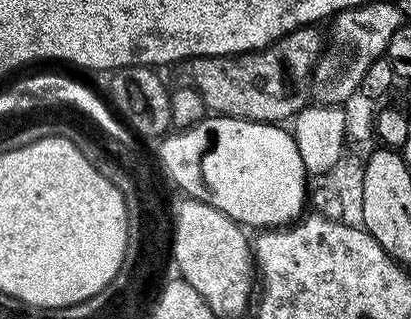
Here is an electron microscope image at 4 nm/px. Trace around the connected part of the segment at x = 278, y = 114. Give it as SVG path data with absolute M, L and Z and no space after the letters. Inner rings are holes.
M304 25L279 37L273 45L254 49L251 53L238 53L230 57L193 57L187 62L187 80L198 91L198 95L202 95L206 107L213 114L240 117L244 121L284 123L284 120L294 118L309 104L312 72L326 44L325 34L318 30L316 25Z

